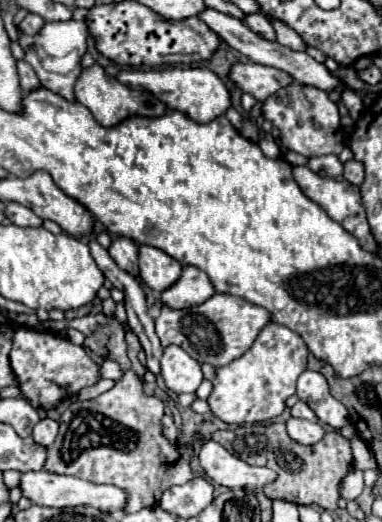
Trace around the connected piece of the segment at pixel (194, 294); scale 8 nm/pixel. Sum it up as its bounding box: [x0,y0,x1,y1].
[155,264,215,308]

